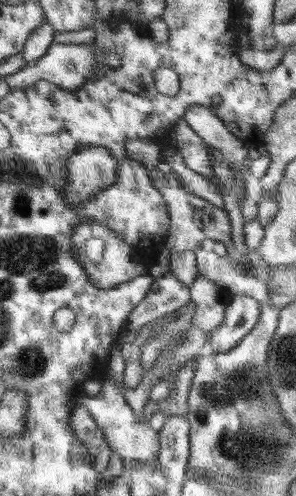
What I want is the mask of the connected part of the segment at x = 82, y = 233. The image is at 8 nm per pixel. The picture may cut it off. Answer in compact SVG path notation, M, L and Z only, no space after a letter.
M97 220L75 226L71 234L71 243L88 278L98 288L112 288L124 281L132 280L136 274L147 272L148 263L143 260L135 260L132 256L132 248L126 246L125 242L118 238L106 224L100 224Z

